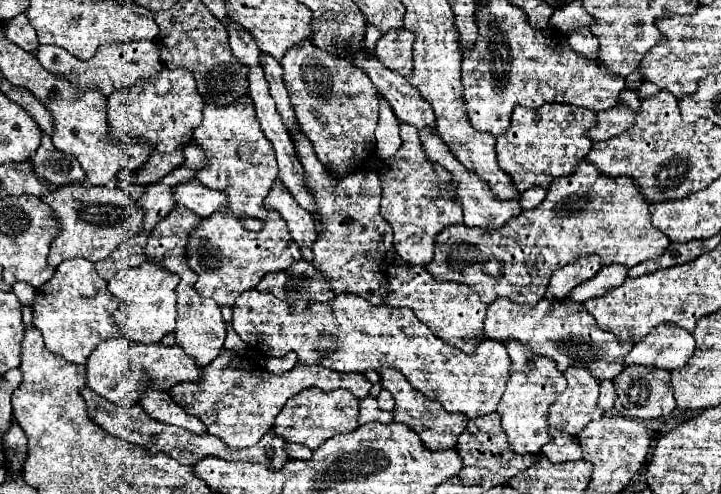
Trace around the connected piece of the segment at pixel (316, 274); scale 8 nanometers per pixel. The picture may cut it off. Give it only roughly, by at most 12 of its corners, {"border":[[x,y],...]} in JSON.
{"border":[[305,260],[267,274],[259,292],[279,300],[333,300],[327,278]]}

